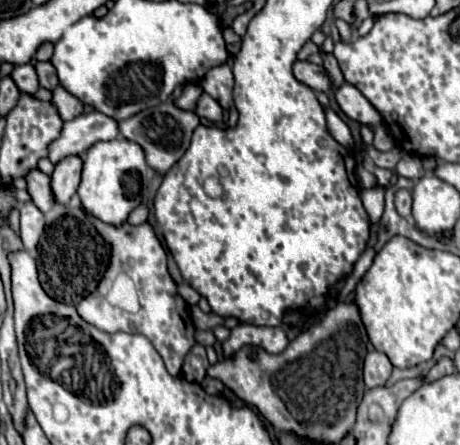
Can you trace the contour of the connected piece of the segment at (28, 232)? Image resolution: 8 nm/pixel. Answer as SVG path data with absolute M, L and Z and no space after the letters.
M33 202L21 204L19 212L21 212L21 240L25 244L25 250L35 250L45 230L45 216Z

